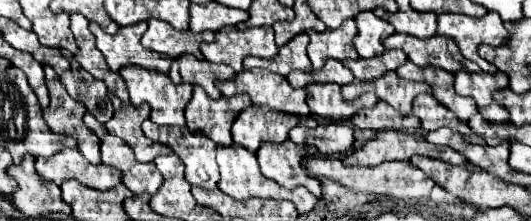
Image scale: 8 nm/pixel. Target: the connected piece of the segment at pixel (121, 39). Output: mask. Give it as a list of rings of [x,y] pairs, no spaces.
[[[90,22],[90,30],[96,36],[96,46],[104,54],[110,70],[118,72],[124,66],[138,64],[168,74],[168,66],[172,64],[172,58],[164,58],[162,54],[146,50],[140,44],[142,34],[146,32],[146,22],[120,28],[114,36],[106,34],[100,26],[96,26],[96,22]]]

